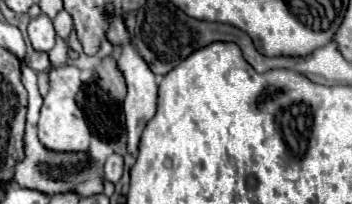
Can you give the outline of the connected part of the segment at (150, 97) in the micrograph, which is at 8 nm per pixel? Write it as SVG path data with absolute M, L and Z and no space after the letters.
M110 17L110 31L108 31L108 39L114 45L122 47L122 57L118 57L118 69L124 73L126 77L126 85L128 85L128 95L124 99L124 115L126 115L126 133L128 133L128 141L126 141L126 149L130 155L136 155L138 145L140 145L140 135L142 129L146 127L146 123L152 119L152 115L156 113L156 99L158 99L158 85L156 85L156 77L150 71L150 67L140 59L140 55L136 53L136 49L132 47L132 43L128 41L128 33L126 27L120 19Z

